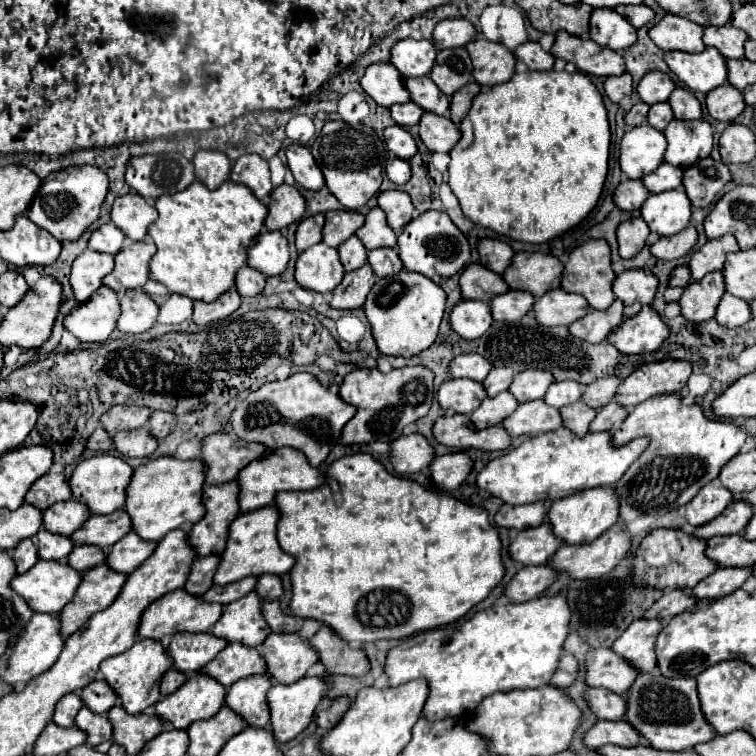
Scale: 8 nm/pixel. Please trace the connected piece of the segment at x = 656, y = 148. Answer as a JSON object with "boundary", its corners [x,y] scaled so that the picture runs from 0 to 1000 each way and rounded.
{"boundary":[[[860,164],[833,169],[820,188],[820,220],[831,235],[852,235],[865,228],[881,201],[878,175],[862,169]]]}

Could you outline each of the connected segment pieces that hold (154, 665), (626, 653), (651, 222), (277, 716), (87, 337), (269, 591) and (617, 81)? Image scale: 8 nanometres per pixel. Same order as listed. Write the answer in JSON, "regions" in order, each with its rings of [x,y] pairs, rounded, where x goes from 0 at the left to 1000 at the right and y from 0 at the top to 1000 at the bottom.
{"regions":[[[[190,844],[190,847],[180,847],[177,854],[172,860],[167,860],[164,865],[156,865],[156,868],[138,873],[132,892],[146,905],[146,910],[151,910],[161,937],[169,944],[185,944],[185,942],[193,942],[198,934],[204,934],[209,929],[212,899],[214,899],[214,892],[222,884],[228,884],[228,870],[217,860],[217,854],[206,847]]],[[[839,820],[825,839],[810,852],[810,862],[825,870],[844,889],[865,889],[868,886],[868,865],[865,849],[873,836],[870,820]]],[[[905,249],[860,257],[847,280],[857,302],[873,312],[892,312],[913,296],[913,265]]],[[[402,894],[399,899],[389,902],[389,905],[362,905],[354,913],[354,939],[357,939],[357,958],[360,958],[360,971],[365,976],[365,981],[381,981],[386,976],[392,976],[413,952],[418,934],[423,931],[423,926],[431,921],[434,915],[434,905],[426,897],[410,897]]],[[[132,378],[116,399],[103,402],[85,423],[90,439],[108,452],[135,455],[153,434],[159,418],[159,397],[148,381]]],[[[347,759],[341,762],[336,780],[347,794],[368,794],[373,788],[373,770],[362,759]]],[[[825,95],[823,101],[807,101],[799,106],[799,119],[810,135],[820,135],[825,127],[836,124],[836,101]]]]}

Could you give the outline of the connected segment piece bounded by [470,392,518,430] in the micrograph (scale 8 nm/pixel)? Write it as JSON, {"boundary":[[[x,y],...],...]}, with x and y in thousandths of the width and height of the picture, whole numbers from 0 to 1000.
{"boundary":[[[661,519],[653,526],[643,526],[632,542],[624,545],[622,556],[624,561],[638,569],[638,566],[648,566],[661,561],[669,550],[675,550],[680,542],[685,540],[685,532],[680,529],[680,524],[675,519]]]}

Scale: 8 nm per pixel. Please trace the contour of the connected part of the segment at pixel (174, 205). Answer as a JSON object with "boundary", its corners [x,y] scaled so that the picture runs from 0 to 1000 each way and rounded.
{"boundary":[[[259,238],[241,254],[212,259],[206,275],[212,286],[196,304],[209,328],[198,344],[198,362],[225,386],[267,399],[283,399],[310,378],[312,360],[325,352],[325,331],[347,307],[354,283],[331,249],[307,238],[288,251],[275,251]]]}

